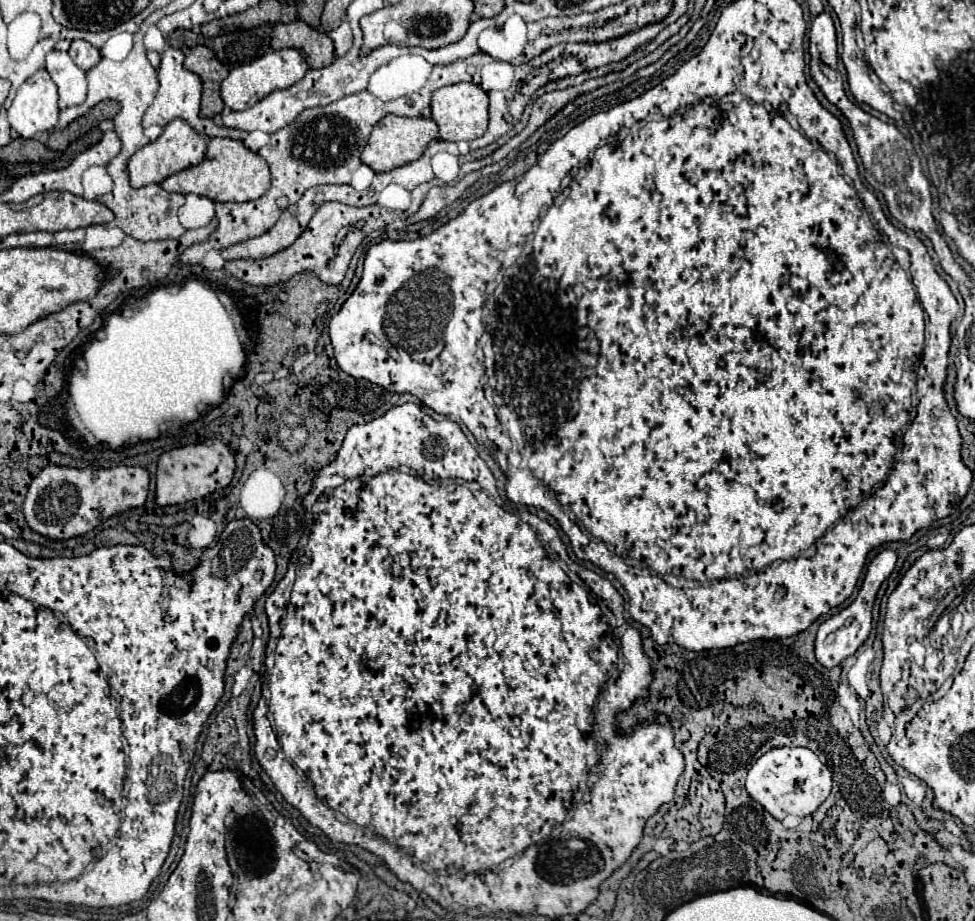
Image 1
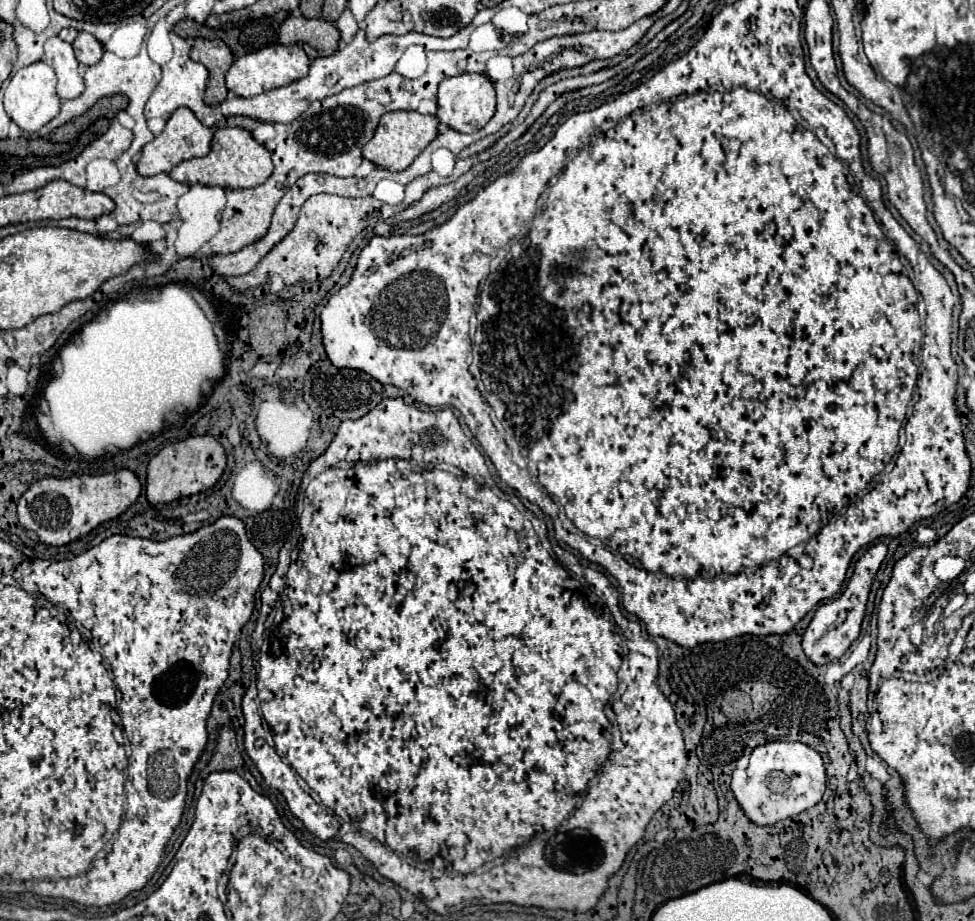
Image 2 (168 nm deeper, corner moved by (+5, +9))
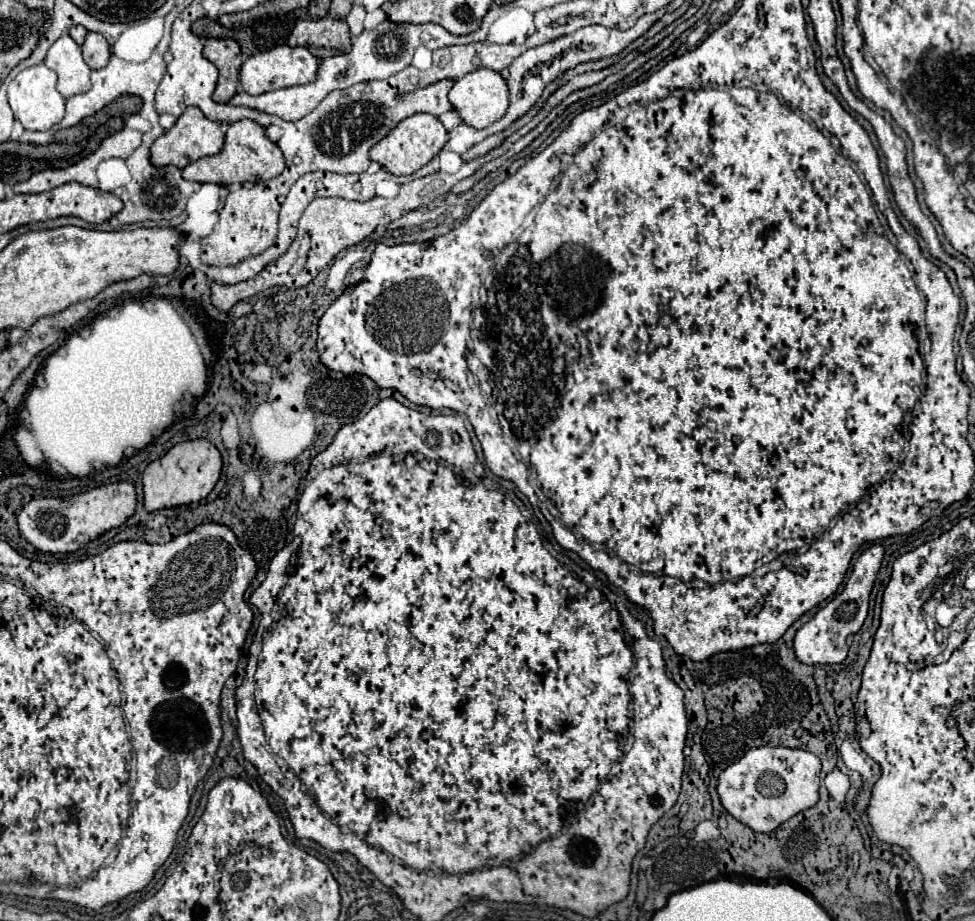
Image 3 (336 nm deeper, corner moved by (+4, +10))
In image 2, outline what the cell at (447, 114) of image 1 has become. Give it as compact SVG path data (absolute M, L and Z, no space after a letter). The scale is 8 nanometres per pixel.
M462 73L456 77L446 77L438 87L438 111L440 123L448 125L458 133L474 133L482 129L496 111L496 93L490 79L482 73Z

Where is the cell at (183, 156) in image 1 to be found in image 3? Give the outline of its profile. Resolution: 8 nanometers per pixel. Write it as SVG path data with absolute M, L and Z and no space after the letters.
M189 106L177 120L177 124L167 130L161 138L157 138L151 146L151 162L155 166L177 166L177 168L185 168L187 164L199 160L199 158L205 158L205 156L215 156L221 148L223 148L223 140L225 140L225 134L221 130L221 124L219 122L213 122L213 120L207 120L203 116L203 112L195 106Z

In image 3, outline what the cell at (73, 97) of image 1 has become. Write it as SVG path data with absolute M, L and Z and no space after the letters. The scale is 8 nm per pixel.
M61 36L47 52L45 66L57 72L57 90L69 98L75 94L83 94L91 88L89 66L81 56L81 46L75 44L73 38Z

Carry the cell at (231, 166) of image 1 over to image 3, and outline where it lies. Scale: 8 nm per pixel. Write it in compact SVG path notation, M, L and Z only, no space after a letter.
M239 120L229 126L225 134L223 150L215 156L201 158L183 168L183 178L193 182L215 182L215 184L245 184L245 182L261 182L273 176L279 176L285 168L285 156L277 144L273 144L265 136L265 128L253 120Z

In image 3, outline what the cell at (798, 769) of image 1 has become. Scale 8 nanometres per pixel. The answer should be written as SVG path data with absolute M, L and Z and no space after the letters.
M761 746L719 774L717 792L723 808L755 832L773 832L791 816L811 808L819 800L821 762L807 750Z

